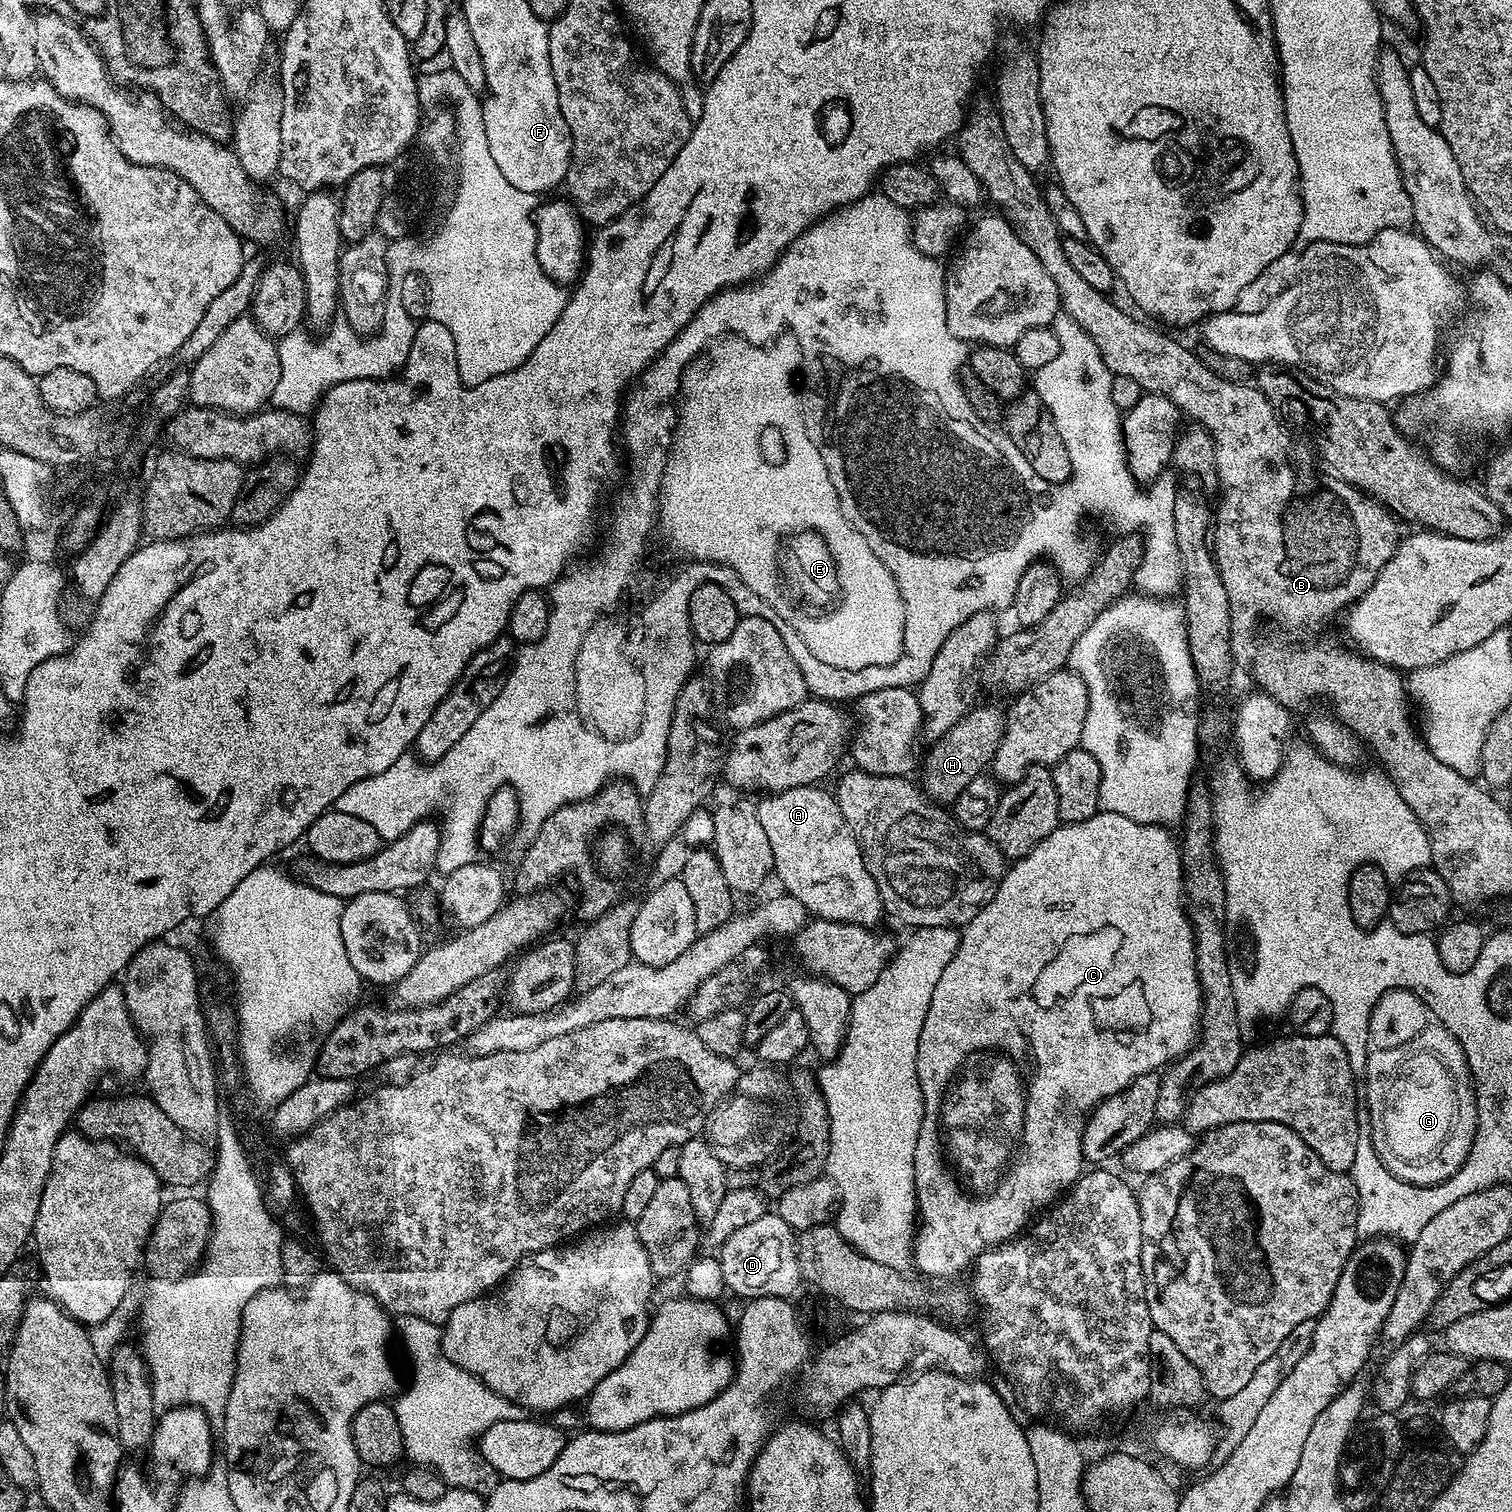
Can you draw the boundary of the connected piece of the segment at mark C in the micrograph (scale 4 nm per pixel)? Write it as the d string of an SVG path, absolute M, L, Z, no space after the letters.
M1103 810L1094 813L1090 818L1086 818L1086 822L1061 823L1060 827L1055 828L1045 840L1038 842L1038 846L1034 846L1034 850L1030 850L1030 854L1026 854L1020 860L1015 861L1005 871L994 898L990 898L988 905L970 923L963 925L960 932L960 945L954 954L954 958L950 958L950 966L946 966L946 970L942 970L942 979L938 981L938 986L934 986L934 998L930 998L930 1010L926 1010L926 1022L922 1022L922 1038L918 1038L918 1078L920 1079L920 1089L924 1099L924 1121L920 1127L918 1146L916 1147L918 1231L914 1241L914 1264L915 1267L920 1267L926 1275L956 1276L959 1272L965 1271L964 1273L967 1273L983 1252L995 1248L998 1244L1006 1244L1010 1240L1017 1239L1033 1223L1034 1217L1057 1203L1085 1171L1086 1161L1082 1150L1082 1138L1084 1137L1084 1124L1088 1121L1088 1117L1092 1115L1092 1110L1097 1108L1106 1098L1126 1090L1130 1086L1130 1082L1142 1078L1142 1074L1159 1073L1172 1061L1185 1056L1192 1045L1196 1043L1200 1035L1200 1011L1202 1010L1204 997L1200 995L1200 978L1196 969L1196 943L1192 937L1192 925L1188 922L1186 901L1182 895L1184 886L1182 848L1177 837L1175 840L1168 832L1171 831L1159 824L1134 822L1122 814L1114 814Z

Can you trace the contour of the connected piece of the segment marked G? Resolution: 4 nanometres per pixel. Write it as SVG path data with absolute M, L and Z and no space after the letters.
M1427 1025L1425 1034L1413 1043L1402 1046L1380 1046L1367 1058L1364 1077L1368 1112L1371 1115L1371 1136L1379 1160L1395 1177L1414 1185L1428 1187L1448 1180L1462 1166L1477 1128L1475 1087L1471 1080L1468 1060L1461 1044L1450 1031L1442 1032Z

